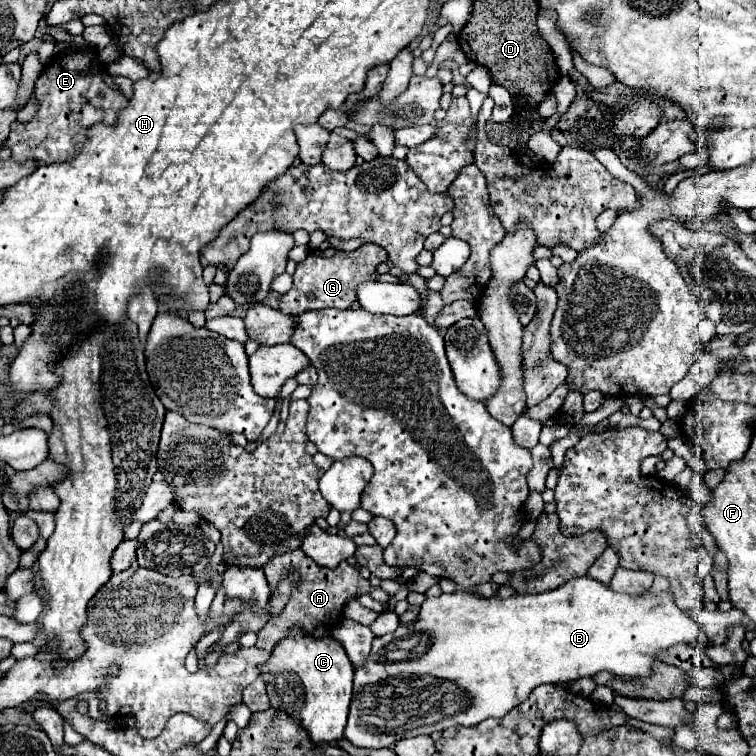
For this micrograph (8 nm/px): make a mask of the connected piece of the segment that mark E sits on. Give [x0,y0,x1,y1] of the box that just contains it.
[6,48,128,162]

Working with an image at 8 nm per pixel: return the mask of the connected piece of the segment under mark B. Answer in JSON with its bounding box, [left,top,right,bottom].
[344,576,710,748]

